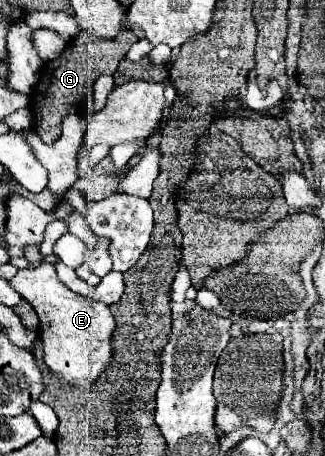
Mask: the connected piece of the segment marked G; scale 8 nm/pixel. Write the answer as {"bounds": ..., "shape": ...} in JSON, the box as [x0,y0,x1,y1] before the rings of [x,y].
{"bounds":[29,29,137,143],"shape":[[[127,29],[113,39],[79,33],[67,45],[59,59],[43,65],[41,79],[29,97],[29,109],[33,113],[33,131],[41,137],[43,143],[55,143],[61,137],[63,117],[67,117],[69,113],[81,113],[83,109],[89,109],[95,81],[101,75],[113,75],[117,71],[119,61],[127,55],[133,43],[137,43],[137,37],[133,35],[133,31]]]}

